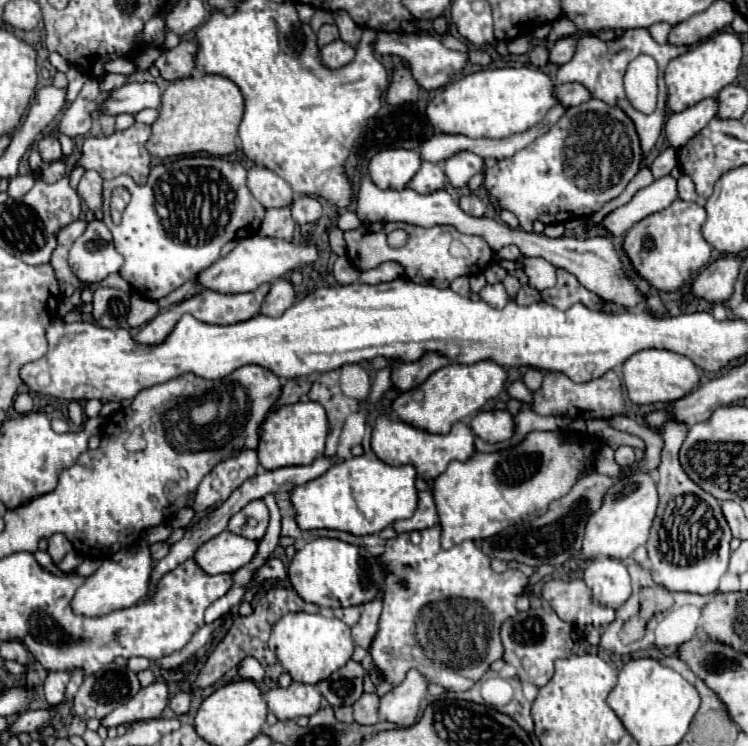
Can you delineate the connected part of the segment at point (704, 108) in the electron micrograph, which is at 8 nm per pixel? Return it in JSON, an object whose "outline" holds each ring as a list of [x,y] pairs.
{"outline":[[[714,97],[704,99],[702,103],[682,111],[682,113],[672,113],[666,121],[666,139],[674,149],[680,149],[686,145],[710,119],[716,115],[716,101]]]}

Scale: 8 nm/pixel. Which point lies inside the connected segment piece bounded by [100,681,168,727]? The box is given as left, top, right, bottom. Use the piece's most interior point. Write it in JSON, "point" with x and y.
{"point":[148,703]}

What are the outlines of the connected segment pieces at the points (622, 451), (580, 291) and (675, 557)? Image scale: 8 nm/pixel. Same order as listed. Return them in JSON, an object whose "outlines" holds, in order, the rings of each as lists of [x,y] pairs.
{"outlines":[[[[618,447],[616,449],[616,461],[620,465],[632,465],[634,463],[634,449],[632,447]]],[[[558,269],[556,277],[558,277],[556,285],[542,291],[542,301],[550,303],[552,307],[556,307],[560,311],[570,309],[574,303],[582,303],[588,309],[602,311],[604,299],[598,297],[596,293],[588,291],[586,287],[582,287],[574,275],[570,275],[564,269]]],[[[668,419],[664,425],[664,447],[660,453],[660,465],[656,469],[660,503],[646,549],[650,557],[652,579],[658,585],[670,591],[708,595],[718,591],[720,577],[728,569],[732,531],[722,515],[720,501],[690,481],[678,463],[678,451],[686,439],[686,433],[688,425],[676,419]]]]}

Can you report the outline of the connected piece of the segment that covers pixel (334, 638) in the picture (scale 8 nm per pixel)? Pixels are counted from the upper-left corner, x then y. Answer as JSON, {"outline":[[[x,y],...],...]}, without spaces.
{"outline":[[[288,613],[288,615],[284,615],[272,629],[270,645],[274,645],[274,653],[276,653],[278,661],[292,675],[292,679],[300,681],[300,683],[310,683],[310,685],[316,685],[322,679],[328,679],[334,671],[338,671],[338,667],[342,667],[352,657],[352,651],[354,651],[350,627],[336,617],[324,617],[320,613]]]}

